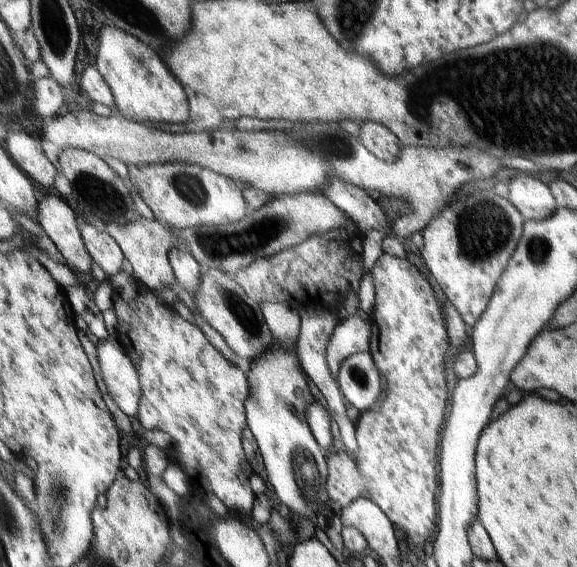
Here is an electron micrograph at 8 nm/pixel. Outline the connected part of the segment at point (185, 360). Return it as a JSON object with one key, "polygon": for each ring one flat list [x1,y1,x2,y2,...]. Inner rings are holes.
{"polygon":[[122,269,117,272,117,274,111,275,106,283,113,288,113,296,111,296,111,302,113,302,113,309,117,318,116,333,115,336,117,340,126,347,126,352,131,358,139,376,142,378,141,387,141,400,139,404,139,410,137,410,137,417,134,419,136,425,141,426,145,430,159,430,161,432,169,434,173,442,173,456,175,460,179,462,179,466,183,470,197,470,199,476,203,476,209,484,209,488,213,490,213,494,225,504,229,513,237,513,241,517,249,517,251,515,251,510,253,508,253,503,255,502,256,494,251,490,249,485,249,477,243,468,241,468,241,462,247,460,245,452,243,451,243,446,241,445,241,432,247,428,247,419,245,418,245,400,249,396,249,386,247,386,247,376,241,368,237,368,235,364,231,364,207,338,201,329,195,324,191,324,189,320,185,320,183,316,172,306,163,304,153,296,153,291,149,290,139,279,135,278,133,275,123,271]]}

